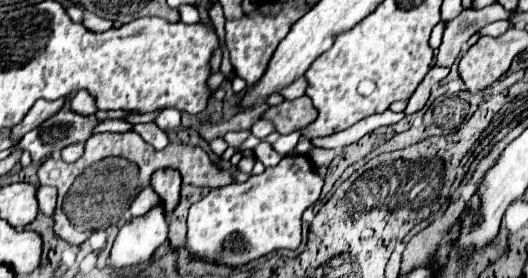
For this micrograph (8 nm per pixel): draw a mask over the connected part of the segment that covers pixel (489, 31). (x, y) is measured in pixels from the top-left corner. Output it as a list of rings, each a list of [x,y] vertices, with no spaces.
[[[495,21],[495,23],[489,23],[489,25],[481,27],[481,29],[479,29],[479,37],[485,37],[485,35],[489,35],[489,37],[499,37],[499,35],[503,35],[509,27],[511,27],[509,21]]]

